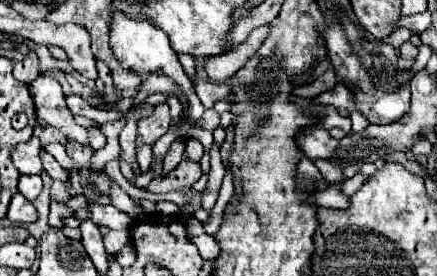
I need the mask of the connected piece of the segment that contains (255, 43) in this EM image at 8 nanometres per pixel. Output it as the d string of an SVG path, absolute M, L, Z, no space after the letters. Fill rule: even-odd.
M261 26L259 30L251 32L245 46L239 46L235 52L229 52L229 54L219 54L219 56L213 56L213 58L207 58L205 60L205 72L209 78L215 78L215 80L223 80L227 82L239 68L243 68L243 64L257 52L257 48L261 46L261 42L265 40L269 32L269 26Z

